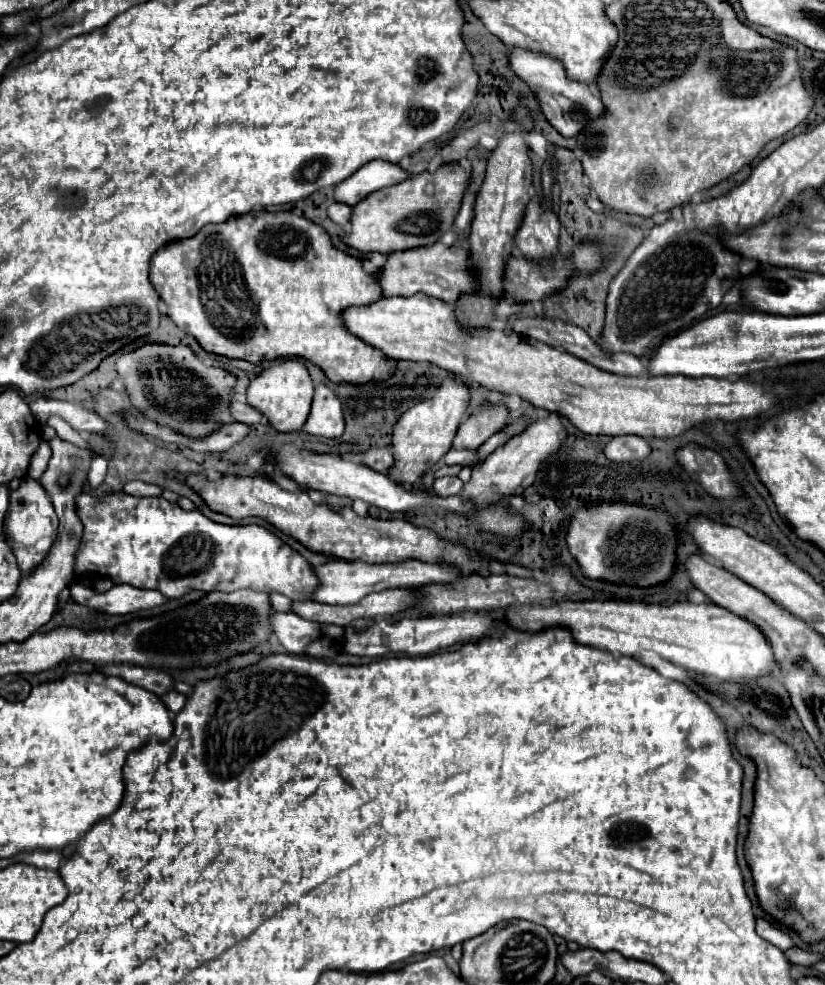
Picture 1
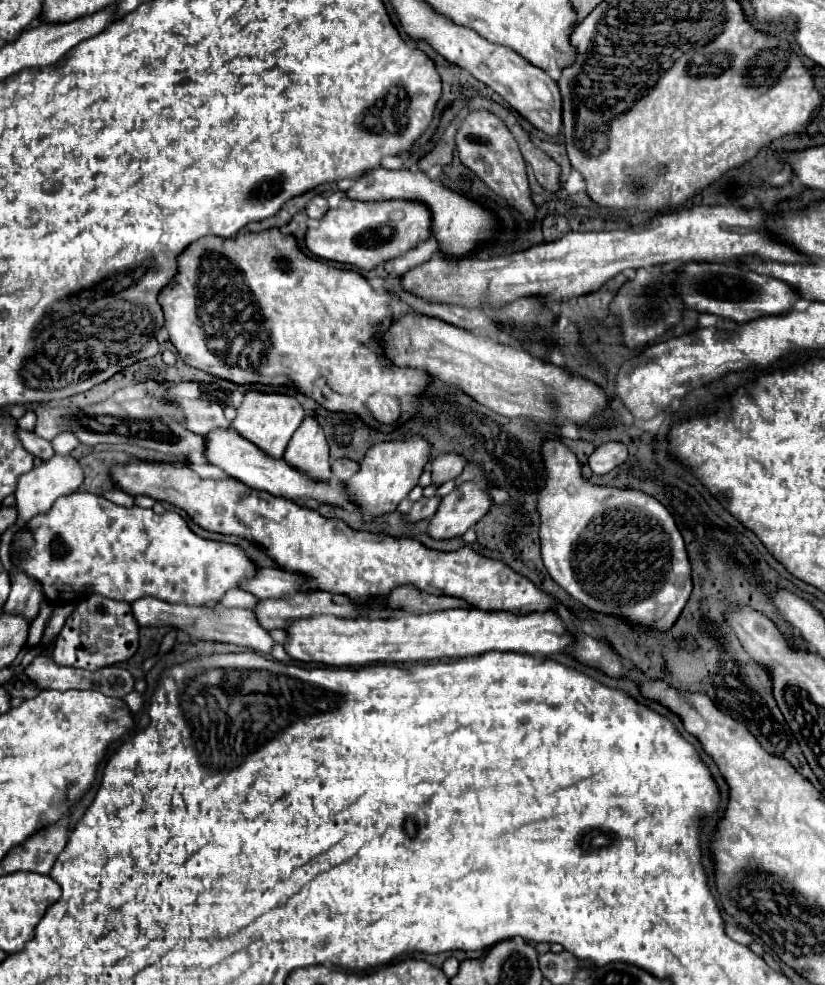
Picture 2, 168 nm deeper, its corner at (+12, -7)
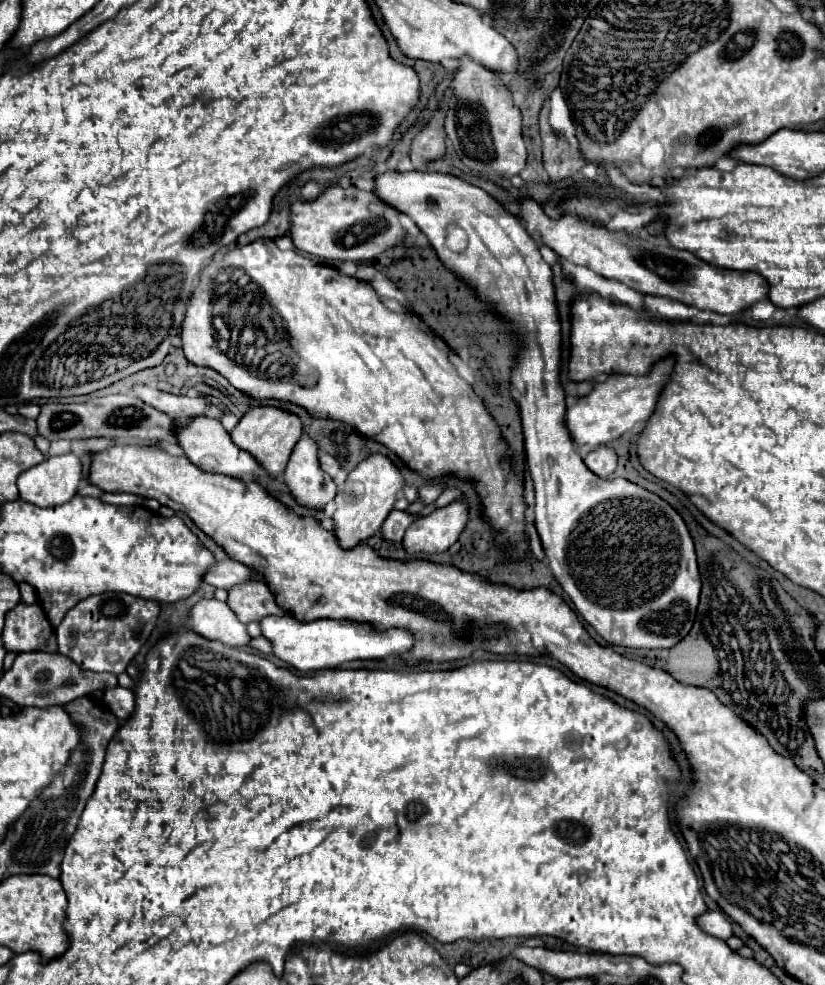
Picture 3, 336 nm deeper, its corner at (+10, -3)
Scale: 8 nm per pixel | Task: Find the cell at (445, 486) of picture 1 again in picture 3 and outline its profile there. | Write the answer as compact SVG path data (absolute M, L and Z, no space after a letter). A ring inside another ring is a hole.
M393 510L393 512L387 516L387 520L383 522L379 534L381 534L381 538L383 538L385 542L391 542L391 544L401 542L403 534L405 534L405 530L407 530L407 526L409 526L411 522L415 522L415 516L413 516L413 514Z

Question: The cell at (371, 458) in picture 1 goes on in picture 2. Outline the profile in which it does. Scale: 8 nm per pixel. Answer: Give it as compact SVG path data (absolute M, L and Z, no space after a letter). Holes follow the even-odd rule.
M341 458L341 460L335 460L331 468L333 468L337 480L347 482L351 476L355 476L359 472L359 462L349 460L349 458Z

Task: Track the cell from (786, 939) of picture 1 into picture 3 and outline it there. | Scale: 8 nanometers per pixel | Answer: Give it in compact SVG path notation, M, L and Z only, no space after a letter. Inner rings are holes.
M707 910L707 912L703 912L703 916L697 922L707 934L711 934L715 938L727 940L731 936L731 922L727 920L727 916L721 910Z

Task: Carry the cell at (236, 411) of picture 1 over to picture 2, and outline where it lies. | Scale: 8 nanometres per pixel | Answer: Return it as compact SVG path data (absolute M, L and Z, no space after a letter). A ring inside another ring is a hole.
M173 398L177 400L177 404L183 408L185 416L187 416L187 422L185 426L191 430L191 432L197 432L197 434L209 434L217 428L231 428L231 422L225 418L223 414L223 408L217 400L181 400L181 398Z

